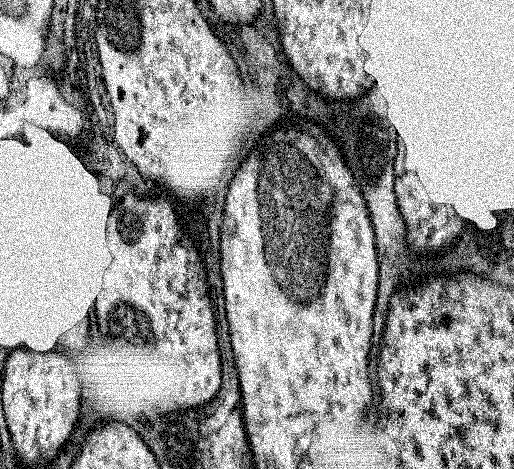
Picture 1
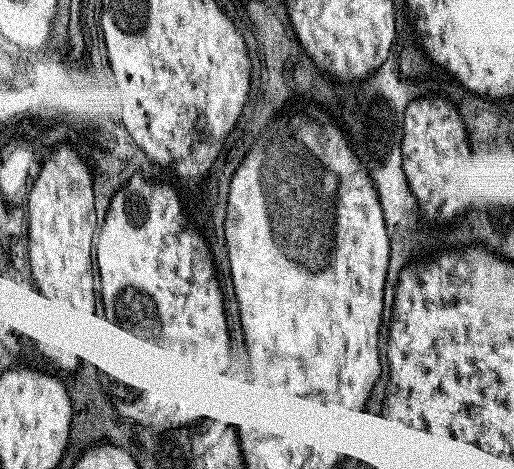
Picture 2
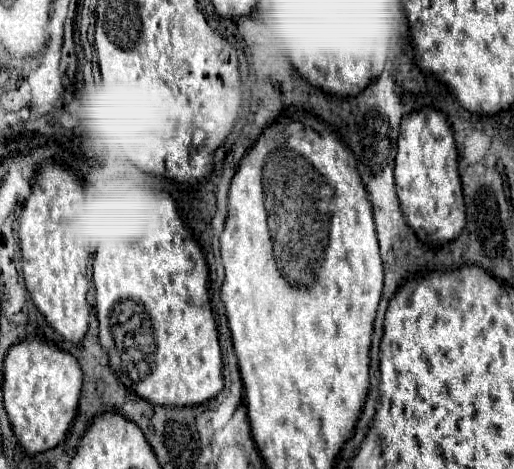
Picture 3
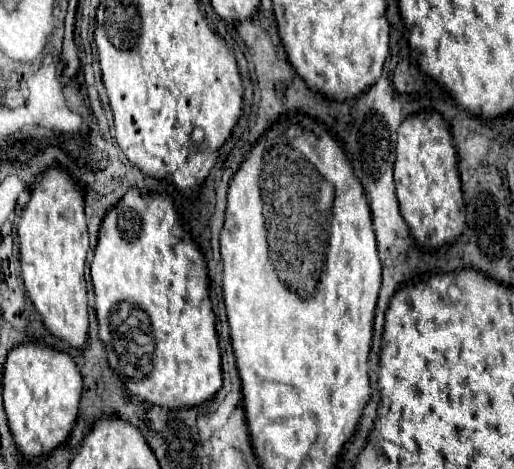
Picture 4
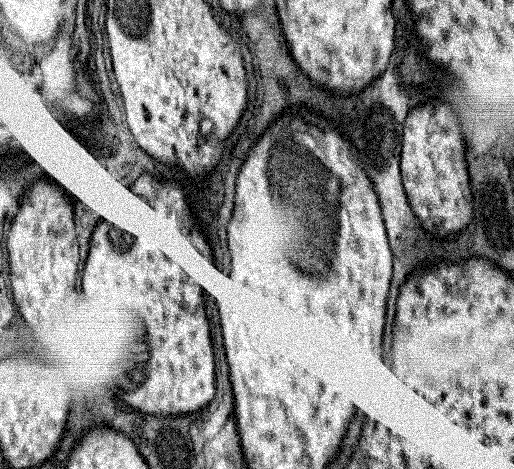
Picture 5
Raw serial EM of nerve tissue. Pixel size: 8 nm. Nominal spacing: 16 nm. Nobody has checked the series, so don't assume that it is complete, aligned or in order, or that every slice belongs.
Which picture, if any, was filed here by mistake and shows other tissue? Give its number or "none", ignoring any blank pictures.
none

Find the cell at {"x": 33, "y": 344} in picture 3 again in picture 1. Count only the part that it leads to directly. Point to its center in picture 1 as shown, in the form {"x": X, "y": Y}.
{"x": 40, "y": 397}

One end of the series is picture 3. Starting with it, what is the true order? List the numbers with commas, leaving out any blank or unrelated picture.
3, 5, 4, 2, 1

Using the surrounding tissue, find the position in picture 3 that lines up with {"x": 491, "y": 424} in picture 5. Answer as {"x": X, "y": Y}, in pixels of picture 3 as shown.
{"x": 481, "y": 437}

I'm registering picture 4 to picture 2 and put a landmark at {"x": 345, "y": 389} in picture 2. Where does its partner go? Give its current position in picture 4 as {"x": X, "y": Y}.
{"x": 337, "y": 411}

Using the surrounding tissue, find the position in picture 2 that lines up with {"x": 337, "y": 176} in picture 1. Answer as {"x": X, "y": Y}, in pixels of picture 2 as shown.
{"x": 341, "y": 165}

